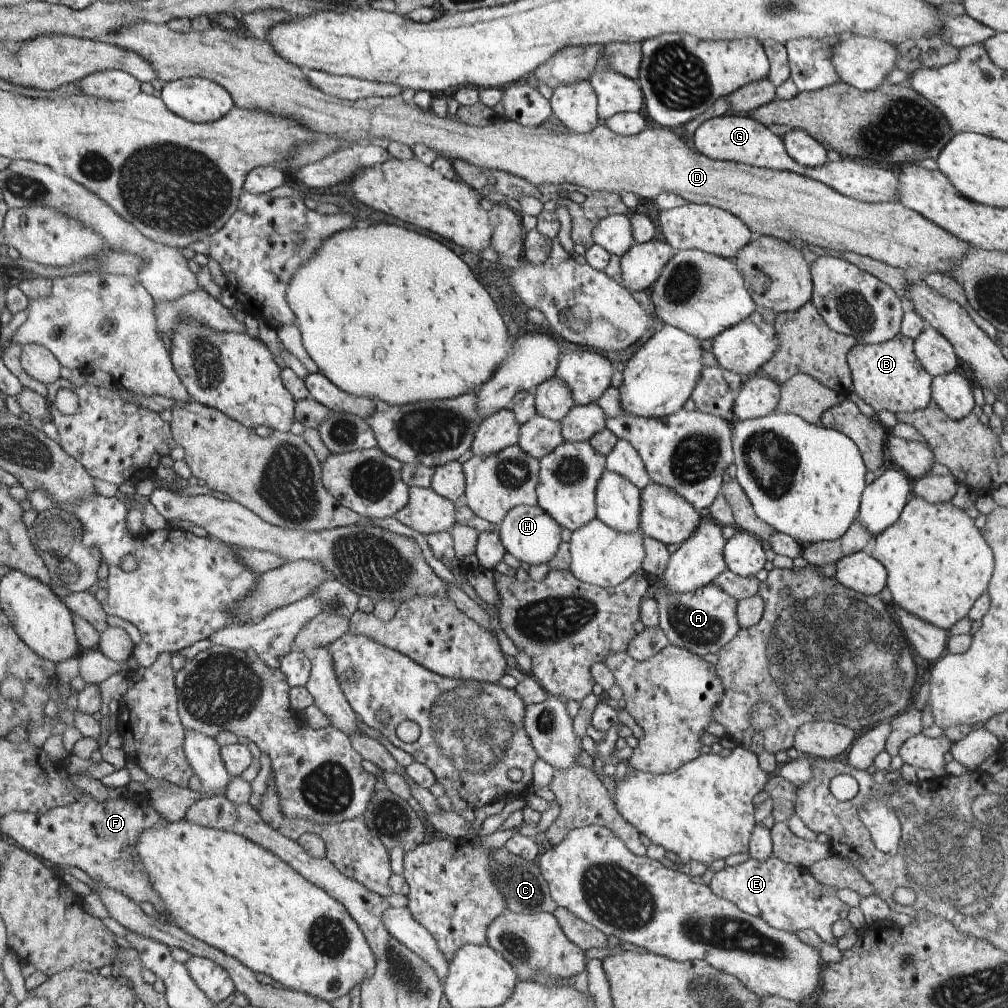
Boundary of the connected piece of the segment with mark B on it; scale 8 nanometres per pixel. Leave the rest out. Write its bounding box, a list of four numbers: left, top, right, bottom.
[847,332,932,414]

